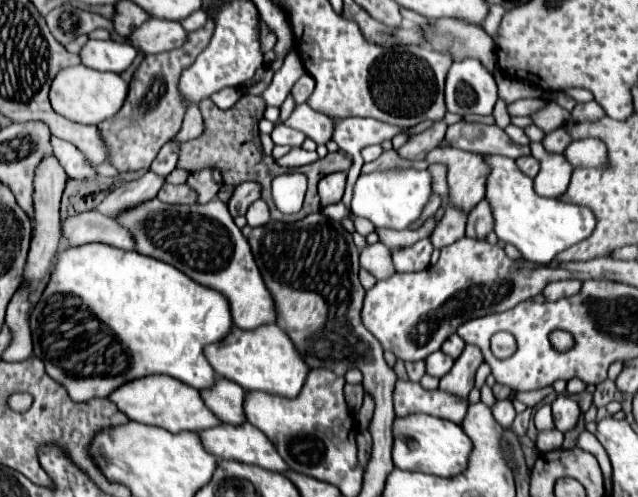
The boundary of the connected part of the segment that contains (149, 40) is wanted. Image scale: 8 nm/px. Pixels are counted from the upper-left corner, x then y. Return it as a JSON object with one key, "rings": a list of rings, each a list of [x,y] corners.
{"rings":[[[150,17],[134,35],[130,35],[130,45],[142,51],[144,55],[150,53],[164,53],[170,49],[180,47],[186,41],[186,31],[178,21],[164,21]]]}

